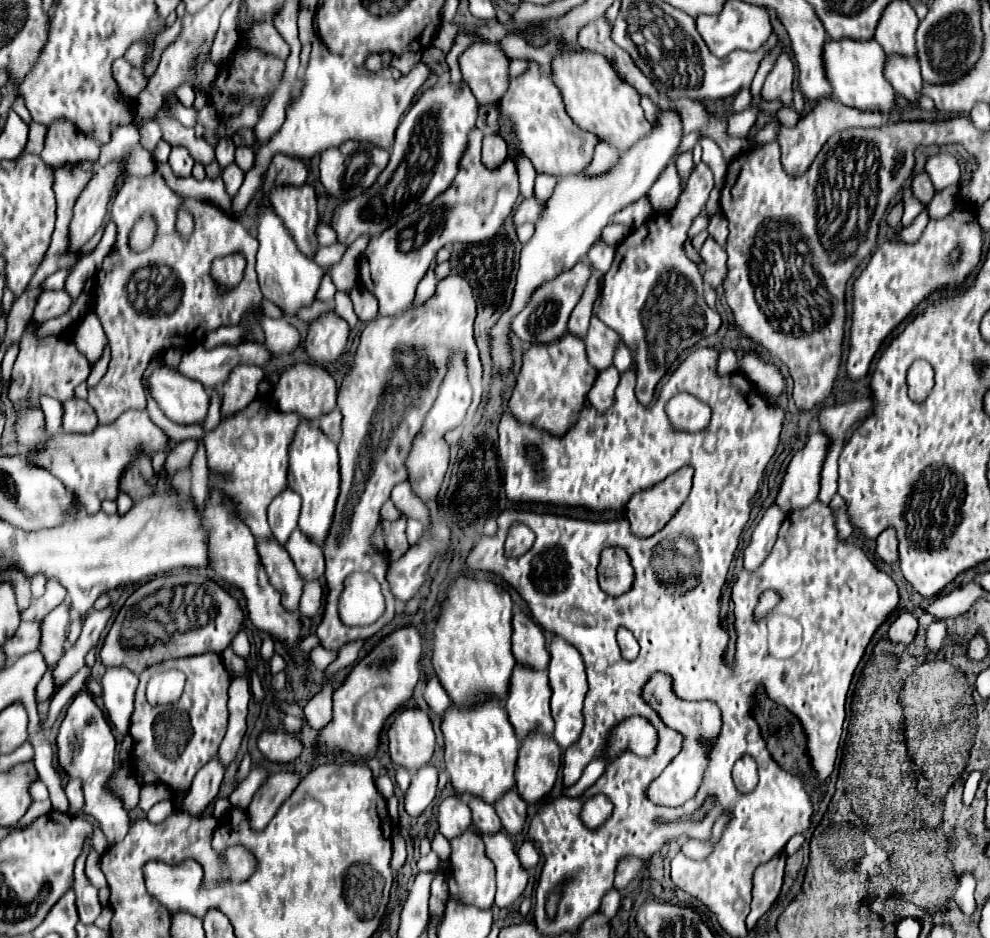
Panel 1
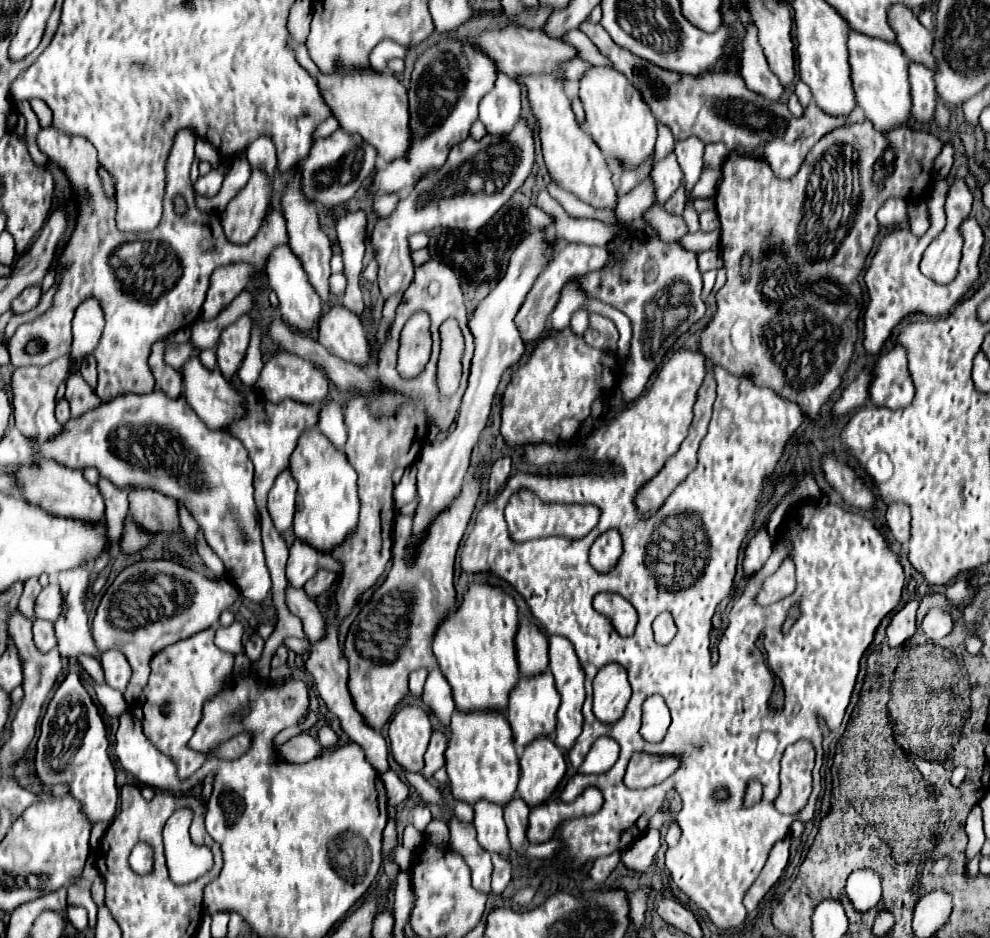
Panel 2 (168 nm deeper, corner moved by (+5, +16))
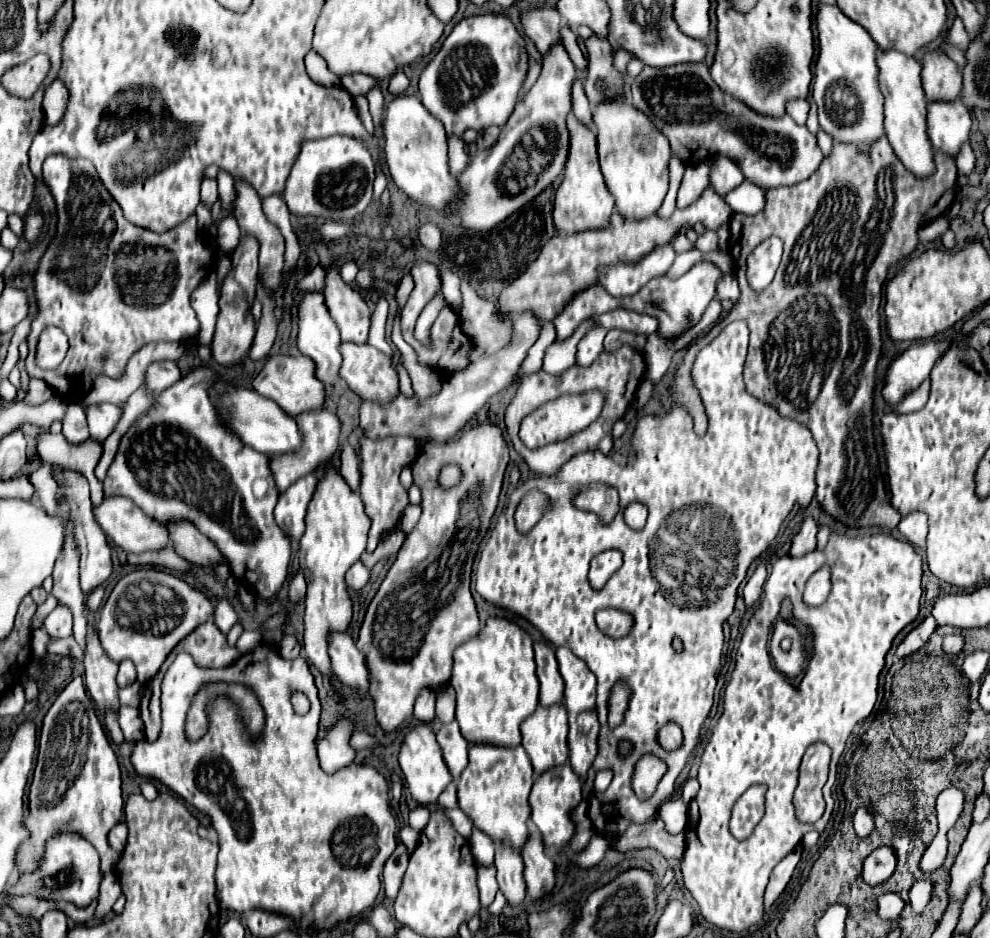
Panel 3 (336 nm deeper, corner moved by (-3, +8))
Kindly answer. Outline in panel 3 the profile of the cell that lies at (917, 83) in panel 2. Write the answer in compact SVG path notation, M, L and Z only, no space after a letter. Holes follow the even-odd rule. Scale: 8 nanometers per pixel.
M932 100L928 102L928 136L934 150L956 156L958 148L968 142L970 134L970 114L960 104L960 100Z

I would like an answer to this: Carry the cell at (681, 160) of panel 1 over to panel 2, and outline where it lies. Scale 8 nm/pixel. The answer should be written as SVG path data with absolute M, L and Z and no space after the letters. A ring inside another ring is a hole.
M685 180L672 197L664 204L663 208L670 214L682 215L685 209Z

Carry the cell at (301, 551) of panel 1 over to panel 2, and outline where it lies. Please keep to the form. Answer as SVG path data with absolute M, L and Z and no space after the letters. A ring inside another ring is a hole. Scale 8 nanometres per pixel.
M296 540L290 548L290 558L286 564L286 578L292 588L302 588L318 568L330 568L334 572L342 572L342 564L336 558L322 556L322 552L314 552L308 544Z

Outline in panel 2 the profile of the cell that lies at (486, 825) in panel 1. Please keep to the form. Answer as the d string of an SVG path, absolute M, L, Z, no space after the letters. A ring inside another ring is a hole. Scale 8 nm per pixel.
M476 804L474 828L478 832L478 842L486 852L498 854L504 860L512 860L506 824L502 818L502 808L498 808L498 804Z

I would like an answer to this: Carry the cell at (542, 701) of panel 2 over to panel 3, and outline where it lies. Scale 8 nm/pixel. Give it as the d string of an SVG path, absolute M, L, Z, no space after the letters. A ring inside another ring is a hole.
M562 702L554 706L538 706L522 726L522 748L530 756L536 774L560 766L568 760L568 716Z

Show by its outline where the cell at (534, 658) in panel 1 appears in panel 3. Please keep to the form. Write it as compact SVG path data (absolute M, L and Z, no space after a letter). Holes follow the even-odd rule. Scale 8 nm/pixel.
M544 642L534 644L536 654L536 676L540 680L540 704L550 706L564 698L564 680L558 672L556 654Z

